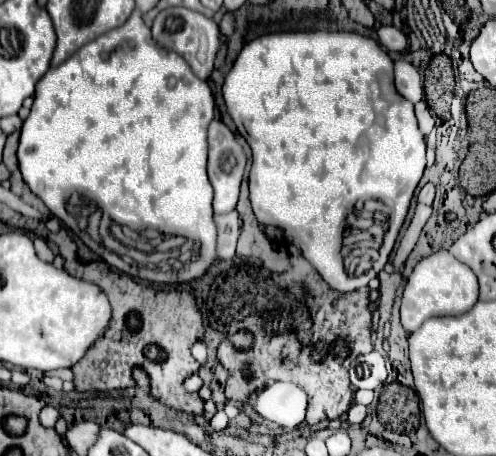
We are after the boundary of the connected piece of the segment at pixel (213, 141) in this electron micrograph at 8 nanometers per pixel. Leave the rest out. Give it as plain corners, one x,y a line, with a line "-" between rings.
214,120
208,128
208,178
214,188
214,214
226,214
236,208
244,168
246,156
242,146
234,140
234,134
228,130
226,124

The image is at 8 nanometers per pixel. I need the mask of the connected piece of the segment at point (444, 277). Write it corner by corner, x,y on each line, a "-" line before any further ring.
440,250
422,258
406,280
400,304
400,320
404,330
410,334
432,316
458,316
468,312
478,300
478,280
474,272
460,260
452,258
450,252

